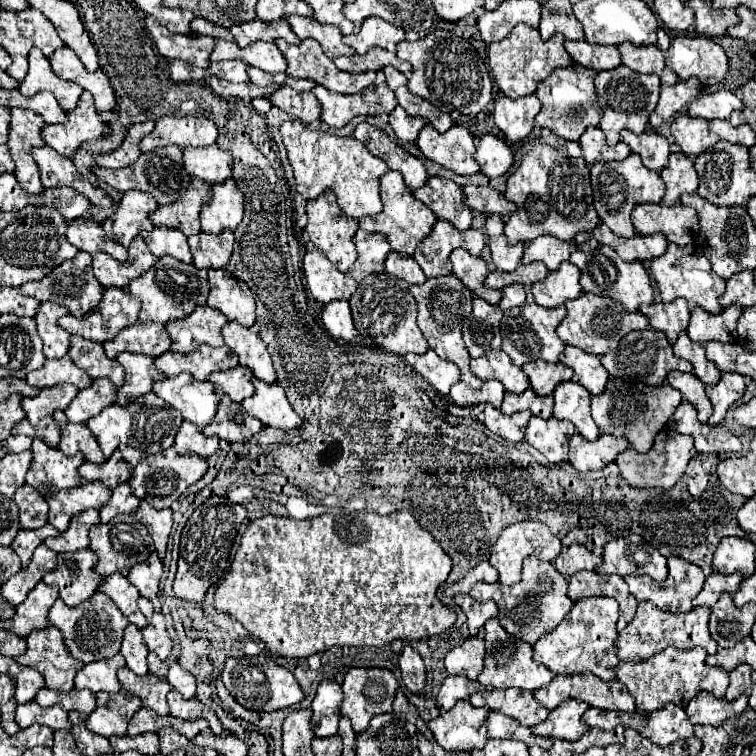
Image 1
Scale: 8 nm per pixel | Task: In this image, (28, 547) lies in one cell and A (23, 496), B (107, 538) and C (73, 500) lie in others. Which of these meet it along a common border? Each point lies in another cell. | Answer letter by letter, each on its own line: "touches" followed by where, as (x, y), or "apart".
A: touches (33, 528)
B: apart
C: touches (53, 527)

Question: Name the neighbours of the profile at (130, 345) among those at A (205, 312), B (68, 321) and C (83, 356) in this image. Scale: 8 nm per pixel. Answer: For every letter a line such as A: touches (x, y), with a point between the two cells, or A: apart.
A: touches (169, 336)
B: touches (119, 331)
C: touches (105, 353)

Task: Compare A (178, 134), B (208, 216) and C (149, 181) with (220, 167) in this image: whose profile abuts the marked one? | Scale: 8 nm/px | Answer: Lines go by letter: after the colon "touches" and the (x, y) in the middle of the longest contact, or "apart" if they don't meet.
A: touches (199, 146)
B: touches (220, 182)
C: touches (183, 164)

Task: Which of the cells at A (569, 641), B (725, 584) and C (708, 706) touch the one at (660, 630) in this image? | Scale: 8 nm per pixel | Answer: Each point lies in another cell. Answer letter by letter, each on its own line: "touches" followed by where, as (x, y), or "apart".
A: touches (616, 647)
B: touches (703, 605)
C: apart

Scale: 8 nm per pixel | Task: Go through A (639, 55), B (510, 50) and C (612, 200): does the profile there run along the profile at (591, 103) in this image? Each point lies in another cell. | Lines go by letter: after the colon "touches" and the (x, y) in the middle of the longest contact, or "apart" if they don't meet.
A: apart
B: touches (549, 75)
C: apart

